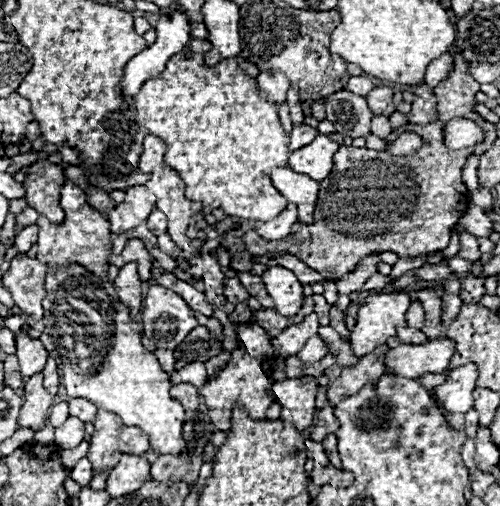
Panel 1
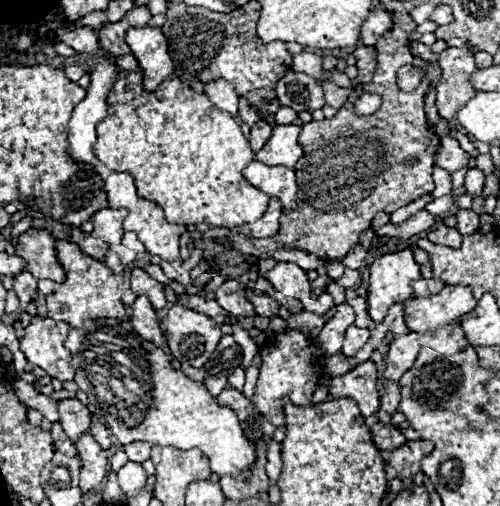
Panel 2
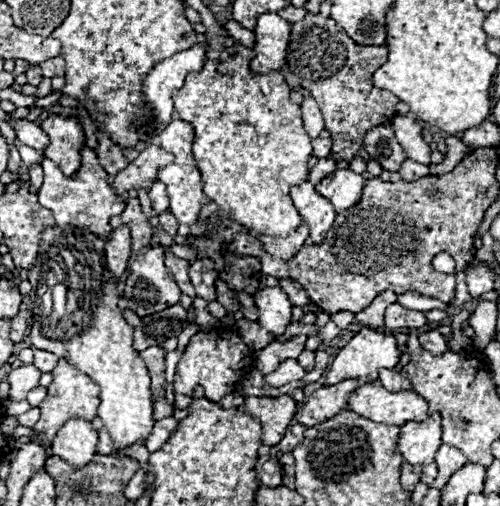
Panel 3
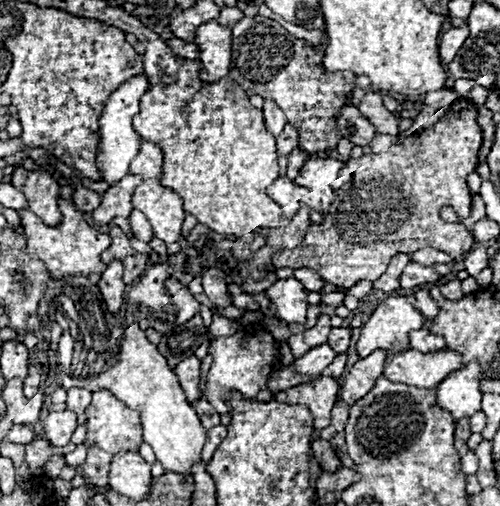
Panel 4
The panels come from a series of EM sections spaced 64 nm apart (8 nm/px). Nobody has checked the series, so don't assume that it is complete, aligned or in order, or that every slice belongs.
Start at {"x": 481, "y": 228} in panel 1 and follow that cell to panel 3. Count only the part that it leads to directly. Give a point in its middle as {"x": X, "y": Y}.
{"x": 481, "y": 280}

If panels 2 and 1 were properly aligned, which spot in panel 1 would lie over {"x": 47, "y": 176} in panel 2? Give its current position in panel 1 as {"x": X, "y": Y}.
{"x": 95, "y": 133}

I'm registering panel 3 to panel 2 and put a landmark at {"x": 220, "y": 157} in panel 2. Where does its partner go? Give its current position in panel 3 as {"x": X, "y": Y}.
{"x": 279, "y": 163}

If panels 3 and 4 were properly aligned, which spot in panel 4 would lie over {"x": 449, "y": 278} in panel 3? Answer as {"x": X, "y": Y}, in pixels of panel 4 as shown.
{"x": 457, "y": 229}

